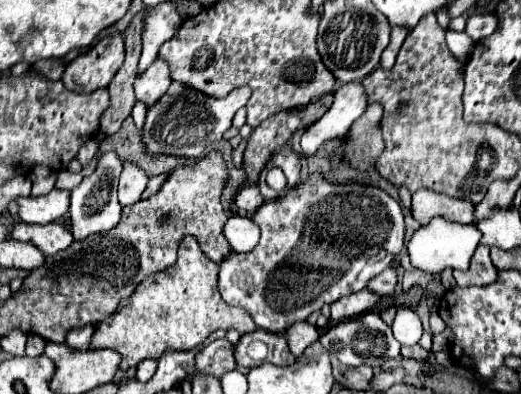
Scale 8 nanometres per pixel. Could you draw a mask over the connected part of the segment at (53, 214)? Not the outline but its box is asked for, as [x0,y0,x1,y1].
[16,188,70,226]

